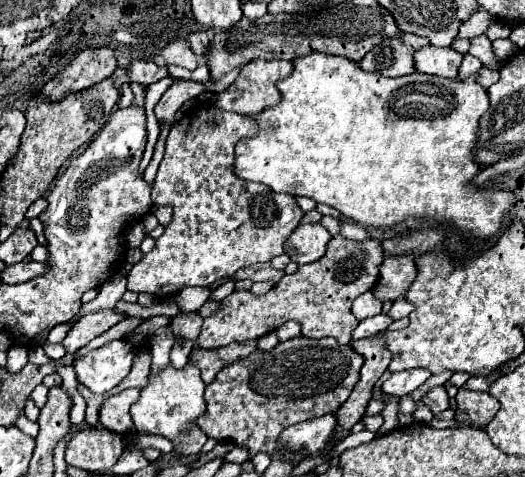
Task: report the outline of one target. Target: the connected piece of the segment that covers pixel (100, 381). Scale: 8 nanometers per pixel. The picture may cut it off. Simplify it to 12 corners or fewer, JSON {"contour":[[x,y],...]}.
{"contour":[[115,339],[77,359],[91,393],[129,375],[137,343]]}

